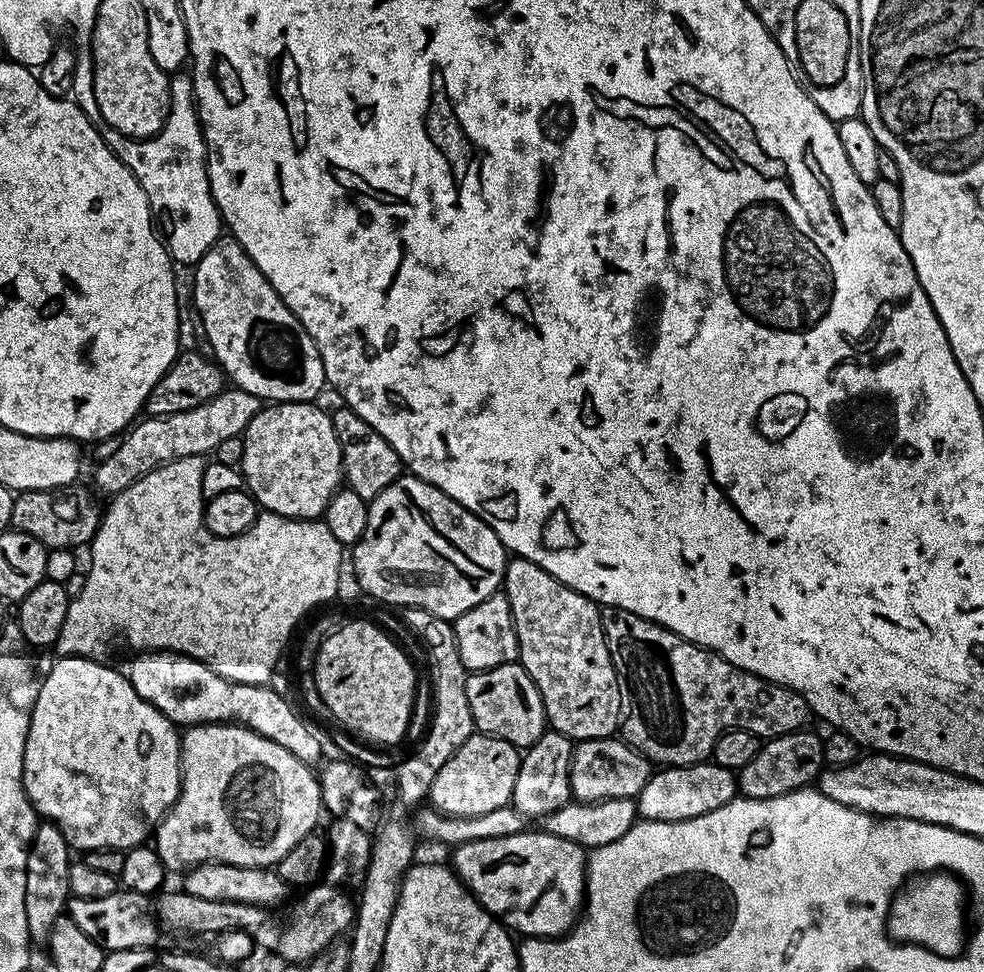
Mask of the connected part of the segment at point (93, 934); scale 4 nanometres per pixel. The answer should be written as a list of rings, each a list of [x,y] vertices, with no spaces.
[[[117,890],[114,894],[106,894],[106,898],[72,896],[66,905],[66,915],[78,922],[78,927],[85,934],[90,934],[90,938],[94,938],[101,948],[110,952],[131,948],[151,949],[155,940],[162,935],[149,897],[137,892]]]

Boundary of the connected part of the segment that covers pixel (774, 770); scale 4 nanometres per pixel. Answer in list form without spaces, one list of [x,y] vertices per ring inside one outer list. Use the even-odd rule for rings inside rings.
[[[801,730],[765,739],[761,743],[754,762],[740,768],[738,773],[739,795],[749,800],[761,800],[809,787],[819,777],[825,767],[825,762],[823,739],[808,731]]]

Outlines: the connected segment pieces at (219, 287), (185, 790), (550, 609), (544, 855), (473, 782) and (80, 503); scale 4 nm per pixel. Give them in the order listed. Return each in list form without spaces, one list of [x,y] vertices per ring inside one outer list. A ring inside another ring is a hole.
[[[231,238],[217,240],[215,246],[194,265],[196,281],[192,284],[192,296],[208,335],[211,355],[224,369],[227,379],[235,387],[257,396],[262,402],[312,402],[326,388],[322,358],[318,346],[306,334],[302,322],[294,318],[292,311],[278,298],[270,282],[254,266],[252,259],[244,253],[242,246]]]
[[[235,722],[191,725],[180,737],[180,793],[154,833],[158,858],[169,873],[177,874],[209,862],[271,869],[306,834],[317,831],[322,803],[320,781],[312,771],[290,750],[282,750],[278,742],[270,742],[253,728]]]
[[[519,558],[509,559],[504,571],[502,591],[514,614],[514,630],[518,634],[520,651],[518,663],[526,670],[542,698],[544,715],[550,728],[568,736],[573,742],[611,737],[615,733],[612,731],[621,727],[622,705],[618,678],[596,601],[587,600],[570,586],[558,582],[558,578],[546,574],[546,570],[542,570],[534,562]]]
[[[525,830],[518,834],[510,834],[506,838],[482,838],[478,842],[466,842],[465,844],[455,845],[454,851],[456,852],[450,859],[451,867],[454,869],[460,881],[463,882],[470,891],[472,896],[477,900],[481,906],[484,907],[490,915],[496,917],[505,928],[509,930],[515,930],[521,932],[521,937],[524,938],[559,938],[572,931],[577,920],[582,915],[582,909],[586,899],[586,852],[585,849],[580,848],[574,842],[570,842],[566,838],[558,838],[554,834],[543,830],[537,830],[537,832],[531,832],[531,830]]]
[[[476,732],[438,770],[438,778],[430,786],[427,799],[431,807],[445,816],[477,816],[490,814],[490,810],[507,808],[514,794],[514,782],[517,781],[521,749],[514,747],[497,736],[487,736]]]
[[[80,487],[54,488],[51,492],[19,493],[14,502],[12,528],[38,538],[38,542],[42,542],[47,549],[76,550],[79,544],[87,545],[100,527],[102,508],[92,501],[91,491],[88,493]]]

